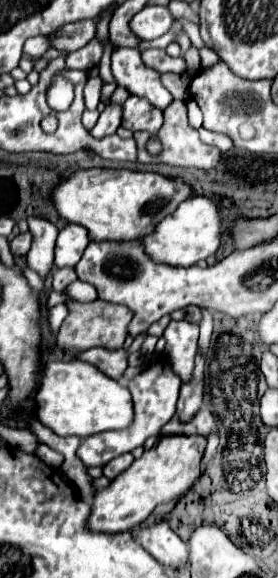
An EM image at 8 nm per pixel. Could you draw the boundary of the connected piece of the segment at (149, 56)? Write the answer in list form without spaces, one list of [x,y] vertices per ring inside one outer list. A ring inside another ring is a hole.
[[[145,50],[141,52],[143,64],[157,70],[159,74],[163,72],[177,72],[183,74],[185,72],[185,60],[183,58],[171,58],[165,50]]]

